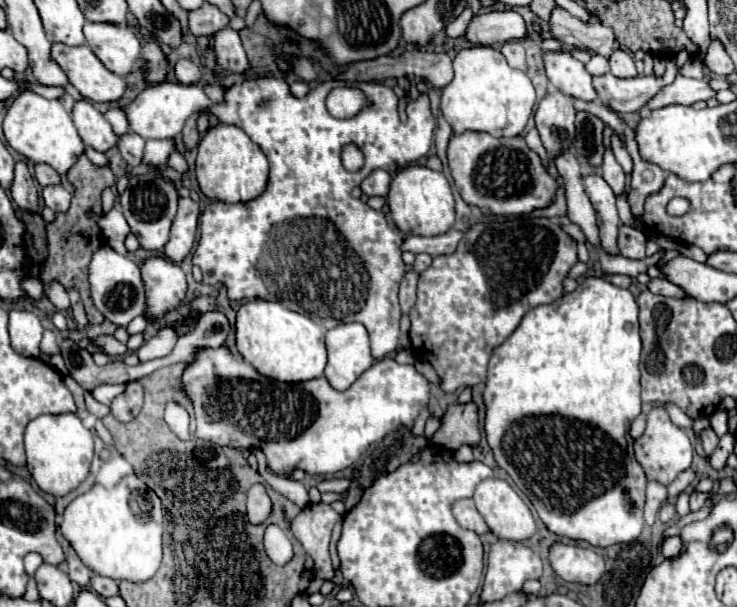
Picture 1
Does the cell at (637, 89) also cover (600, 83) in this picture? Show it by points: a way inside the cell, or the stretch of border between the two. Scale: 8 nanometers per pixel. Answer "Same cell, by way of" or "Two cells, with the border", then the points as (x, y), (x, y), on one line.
Same cell, by way of (629, 96), (608, 81)

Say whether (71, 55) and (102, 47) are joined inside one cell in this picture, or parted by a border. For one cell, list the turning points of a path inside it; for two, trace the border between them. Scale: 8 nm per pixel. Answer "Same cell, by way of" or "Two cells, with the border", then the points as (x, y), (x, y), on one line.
Two cells, with the border (85, 43), (91, 48), (93, 54), (101, 60), (105, 68), (108, 68), (113, 74), (124, 77)

